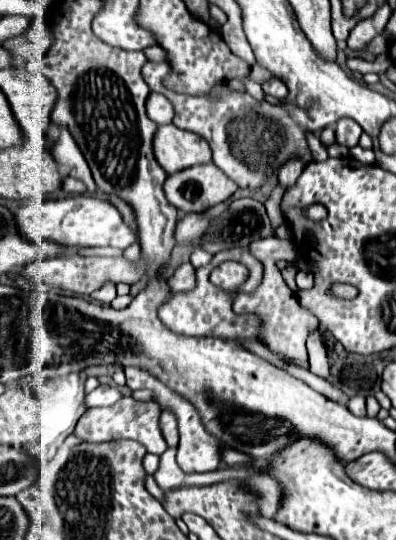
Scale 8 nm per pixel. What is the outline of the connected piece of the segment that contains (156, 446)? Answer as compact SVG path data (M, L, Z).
M129 395L121 397L115 405L111 407L97 407L97 409L87 409L81 419L75 425L73 435L77 435L81 441L89 443L103 443L103 441L117 441L117 439L133 439L145 445L145 449L153 455L161 455L167 449L167 443L161 435L159 429L159 405L153 401L135 401Z

